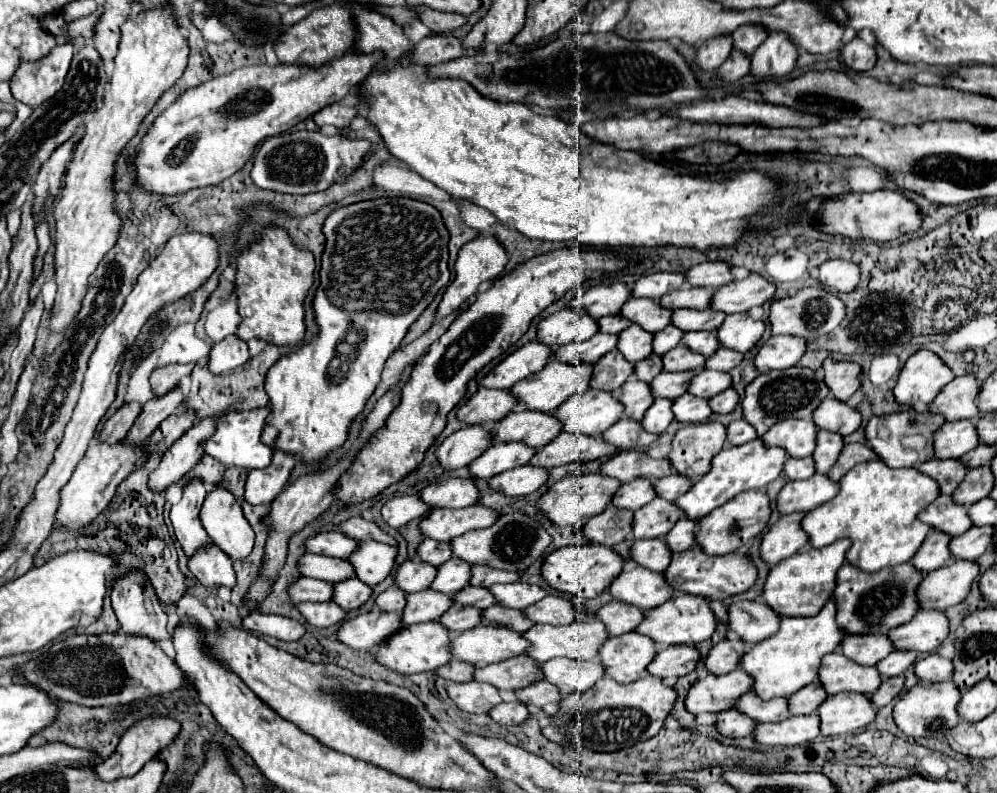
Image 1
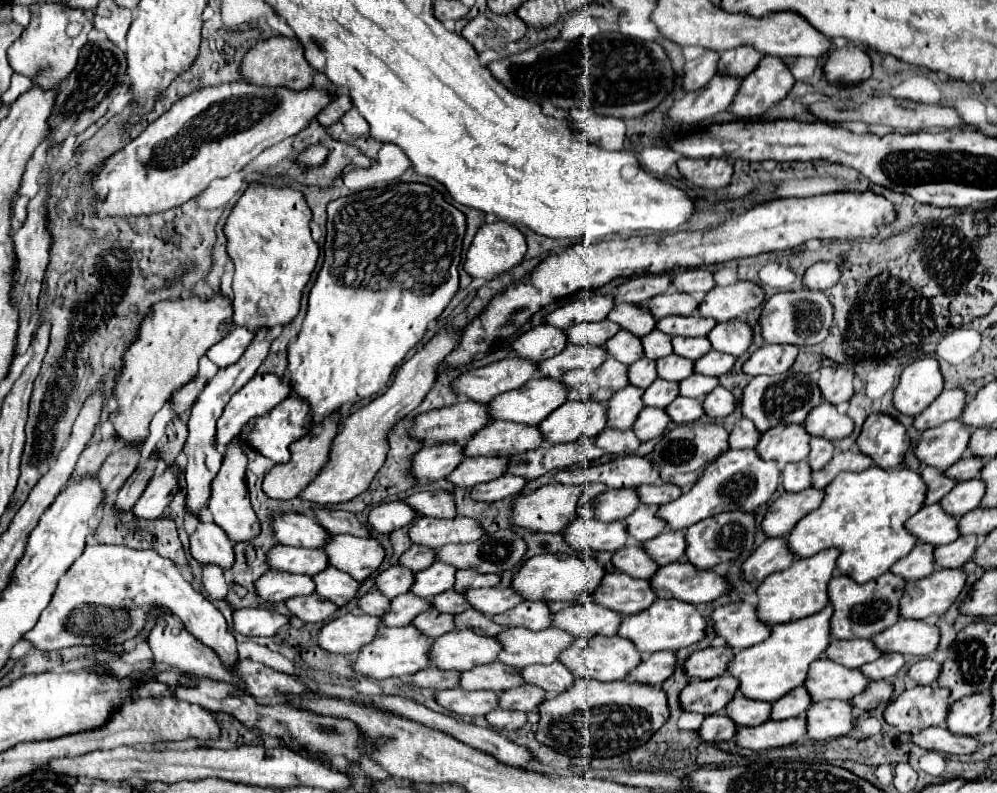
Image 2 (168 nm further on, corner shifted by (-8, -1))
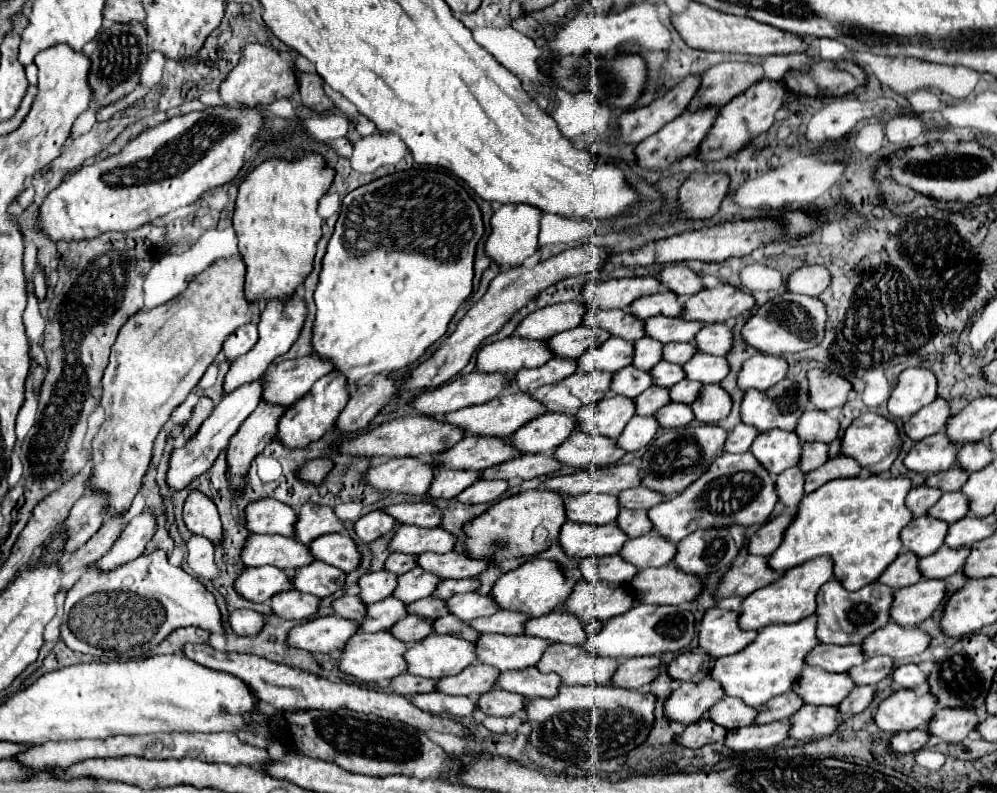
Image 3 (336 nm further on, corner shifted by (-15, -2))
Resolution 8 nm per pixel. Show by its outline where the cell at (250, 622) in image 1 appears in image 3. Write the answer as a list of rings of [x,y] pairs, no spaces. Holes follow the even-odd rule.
[[[234,610],[230,614],[230,628],[240,636],[256,636],[266,626],[266,616],[256,610]]]

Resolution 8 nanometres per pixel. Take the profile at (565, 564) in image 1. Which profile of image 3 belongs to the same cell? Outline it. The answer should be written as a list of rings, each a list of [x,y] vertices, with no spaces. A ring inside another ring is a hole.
[[[532,558],[518,566],[512,572],[506,572],[492,588],[494,600],[500,604],[500,608],[506,610],[518,610],[526,612],[530,616],[544,616],[564,604],[564,598],[572,592],[572,586],[576,586],[574,578],[568,578],[564,574],[564,568],[558,566],[558,562],[552,560],[542,560],[542,558]]]

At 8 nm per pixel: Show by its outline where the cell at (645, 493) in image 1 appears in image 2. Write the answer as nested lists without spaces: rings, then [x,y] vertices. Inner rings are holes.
[[[607,489],[599,493],[595,499],[583,495],[579,501],[579,515],[595,521],[619,521],[637,509],[637,493],[635,489]]]

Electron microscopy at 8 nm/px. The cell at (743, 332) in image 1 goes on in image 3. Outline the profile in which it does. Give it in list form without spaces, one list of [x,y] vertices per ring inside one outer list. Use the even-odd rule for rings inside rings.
[[[710,324],[696,336],[696,348],[704,354],[726,356],[734,346],[734,336],[728,324]]]

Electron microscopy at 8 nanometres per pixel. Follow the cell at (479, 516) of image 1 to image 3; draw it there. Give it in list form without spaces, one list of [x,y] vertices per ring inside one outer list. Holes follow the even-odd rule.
[[[398,526],[396,536],[390,542],[392,552],[404,554],[424,554],[424,552],[450,552],[456,546],[456,536],[448,530],[438,528],[418,528],[418,526]]]

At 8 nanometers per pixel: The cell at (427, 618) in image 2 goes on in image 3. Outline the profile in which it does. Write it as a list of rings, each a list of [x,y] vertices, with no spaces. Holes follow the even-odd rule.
[[[410,614],[408,618],[404,618],[404,620],[396,622],[396,626],[392,626],[392,634],[410,644],[420,642],[420,640],[424,640],[424,636],[432,634],[432,620]]]

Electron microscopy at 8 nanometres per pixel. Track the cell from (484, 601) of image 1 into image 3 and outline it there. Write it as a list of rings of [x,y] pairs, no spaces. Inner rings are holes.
[[[422,598],[422,600],[416,600],[412,604],[408,604],[408,612],[410,614],[418,614],[422,618],[430,618],[430,620],[436,620],[436,618],[442,618],[444,614],[448,614],[448,602],[442,600],[442,598]]]

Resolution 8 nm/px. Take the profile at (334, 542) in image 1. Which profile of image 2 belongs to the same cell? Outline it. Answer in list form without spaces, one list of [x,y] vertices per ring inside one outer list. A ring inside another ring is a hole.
[[[273,513],[273,537],[283,545],[319,547],[329,541],[329,533],[309,515],[303,513]]]

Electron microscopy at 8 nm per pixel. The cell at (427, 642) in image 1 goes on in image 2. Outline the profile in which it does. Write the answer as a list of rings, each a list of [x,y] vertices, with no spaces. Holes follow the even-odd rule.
[[[381,625],[375,639],[361,647],[357,659],[353,659],[353,671],[369,679],[387,679],[387,677],[409,677],[429,665],[425,653],[429,651],[431,639],[417,633],[413,627],[385,627]]]

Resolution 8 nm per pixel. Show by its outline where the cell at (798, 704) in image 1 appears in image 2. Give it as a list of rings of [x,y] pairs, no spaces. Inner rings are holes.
[[[801,685],[797,689],[791,689],[787,695],[777,699],[771,709],[771,719],[787,719],[787,717],[799,717],[805,713],[805,709],[811,705],[807,689]]]

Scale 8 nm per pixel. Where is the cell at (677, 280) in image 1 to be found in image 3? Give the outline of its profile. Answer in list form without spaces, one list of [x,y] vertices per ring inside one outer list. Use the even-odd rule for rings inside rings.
[[[632,276],[632,278],[608,278],[590,282],[584,288],[584,300],[592,308],[612,310],[610,306],[628,308],[636,298],[656,294],[660,282],[652,276]]]

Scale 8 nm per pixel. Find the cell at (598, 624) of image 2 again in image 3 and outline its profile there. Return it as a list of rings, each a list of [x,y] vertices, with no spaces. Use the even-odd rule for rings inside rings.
[[[550,612],[540,618],[532,618],[526,624],[524,634],[528,636],[538,636],[538,638],[548,638],[552,642],[562,642],[562,644],[578,644],[584,642],[584,622],[578,618],[572,618],[572,614],[564,612]]]

